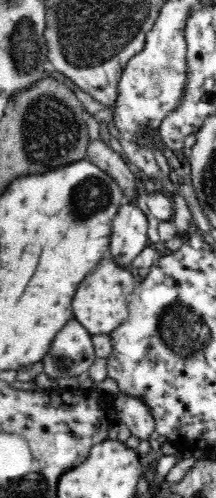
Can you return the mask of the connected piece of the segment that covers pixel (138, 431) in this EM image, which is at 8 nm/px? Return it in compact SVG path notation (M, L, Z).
M122 392L113 397L118 420L131 432L131 436L148 441L155 431L154 418L151 411L138 398L127 396Z

